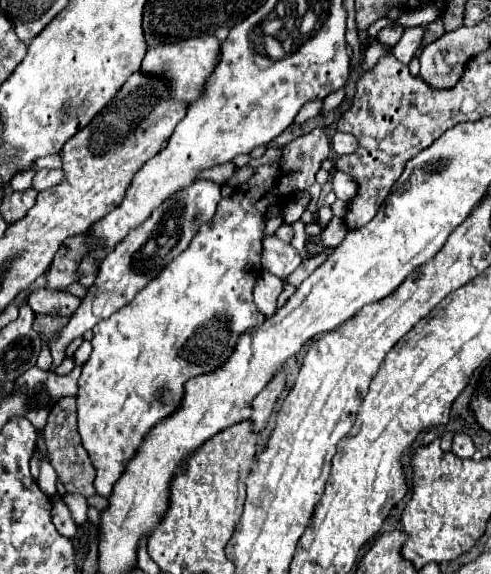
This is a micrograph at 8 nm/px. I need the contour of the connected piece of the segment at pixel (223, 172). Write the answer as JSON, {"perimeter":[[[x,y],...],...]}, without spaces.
{"perimeter":[[[231,162],[217,165],[213,168],[203,170],[198,174],[198,178],[215,181],[219,185],[223,185],[225,181],[235,173],[235,165]]]}

